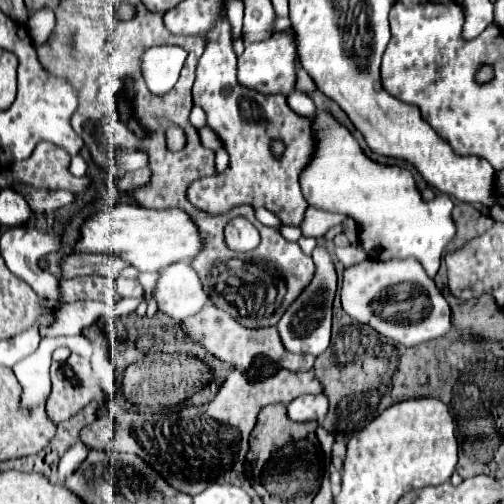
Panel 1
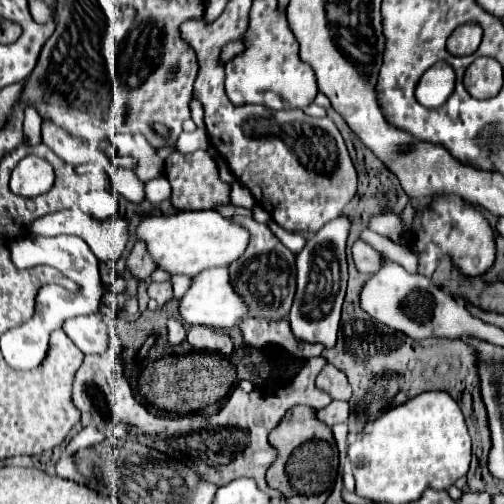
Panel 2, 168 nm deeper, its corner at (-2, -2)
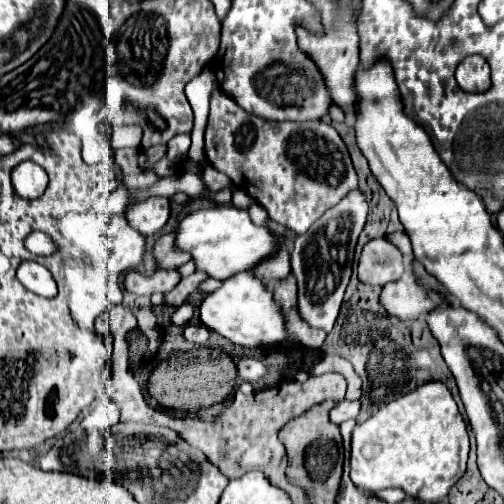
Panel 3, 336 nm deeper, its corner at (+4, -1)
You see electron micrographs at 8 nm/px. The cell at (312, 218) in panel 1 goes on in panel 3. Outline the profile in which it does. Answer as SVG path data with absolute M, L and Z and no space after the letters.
M397 231L392 234L387 234L385 238L394 244L402 252L405 258L413 256L411 242L405 232Z

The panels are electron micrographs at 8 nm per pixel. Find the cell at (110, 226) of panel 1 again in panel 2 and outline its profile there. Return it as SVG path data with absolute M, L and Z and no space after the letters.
M176 211L172 215L142 217L136 237L146 243L154 265L170 275L196 275L206 267L226 267L238 259L248 245L248 231L226 221L218 211Z

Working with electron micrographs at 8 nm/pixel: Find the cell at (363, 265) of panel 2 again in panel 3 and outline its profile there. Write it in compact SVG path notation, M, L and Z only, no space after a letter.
M386 238L370 240L360 254L358 262L358 278L370 286L384 286L402 278L404 260L402 252L390 244Z

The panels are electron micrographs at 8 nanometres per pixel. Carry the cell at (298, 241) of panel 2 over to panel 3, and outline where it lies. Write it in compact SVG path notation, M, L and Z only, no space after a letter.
M252 200L250 208L248 208L248 214L250 214L250 218L254 220L254 224L258 224L258 226L266 226L268 216L266 216L266 210L264 210L258 202L254 202L254 200Z

